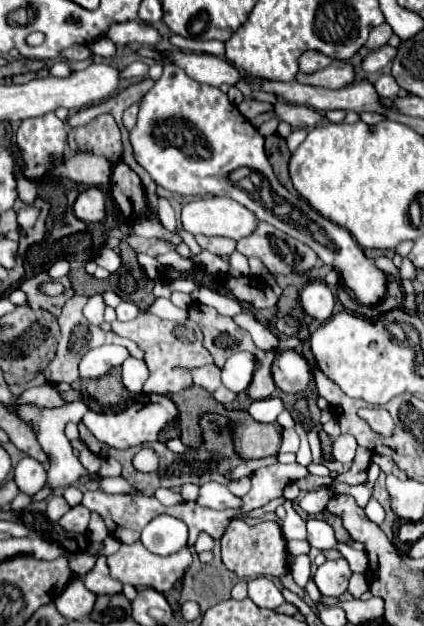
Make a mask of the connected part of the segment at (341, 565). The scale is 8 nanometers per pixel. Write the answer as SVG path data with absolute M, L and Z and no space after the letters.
M338 558L338 560L326 560L322 566L318 566L312 578L324 596L338 598L348 590L350 576L352 576L352 570L348 562L344 558Z

